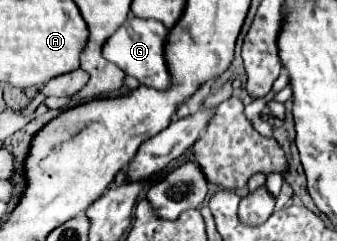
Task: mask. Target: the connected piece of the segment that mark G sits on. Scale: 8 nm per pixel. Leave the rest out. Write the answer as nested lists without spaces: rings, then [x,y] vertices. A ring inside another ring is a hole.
[[[128,17],[128,21],[104,43],[104,57],[112,63],[116,63],[126,75],[136,77],[142,85],[154,87],[160,91],[166,91],[172,85],[172,77],[166,65],[164,57],[164,45],[168,39],[168,29],[160,21],[152,19],[138,19],[138,17]]]

